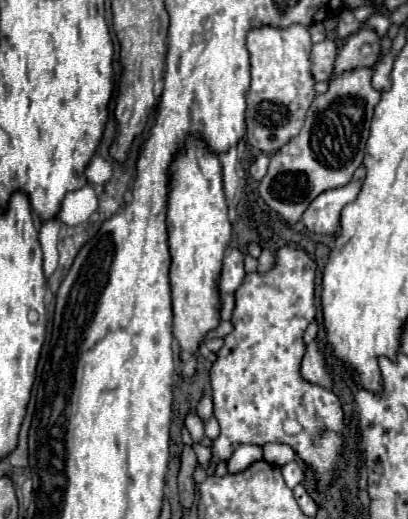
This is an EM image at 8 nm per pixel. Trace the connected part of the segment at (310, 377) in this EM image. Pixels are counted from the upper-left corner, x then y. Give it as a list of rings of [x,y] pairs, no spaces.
[[[312,341],[304,353],[302,365],[300,365],[300,375],[304,377],[304,381],[314,383],[314,385],[322,385],[322,387],[332,387],[332,375],[326,367],[324,355],[320,353],[320,345],[318,341]]]

